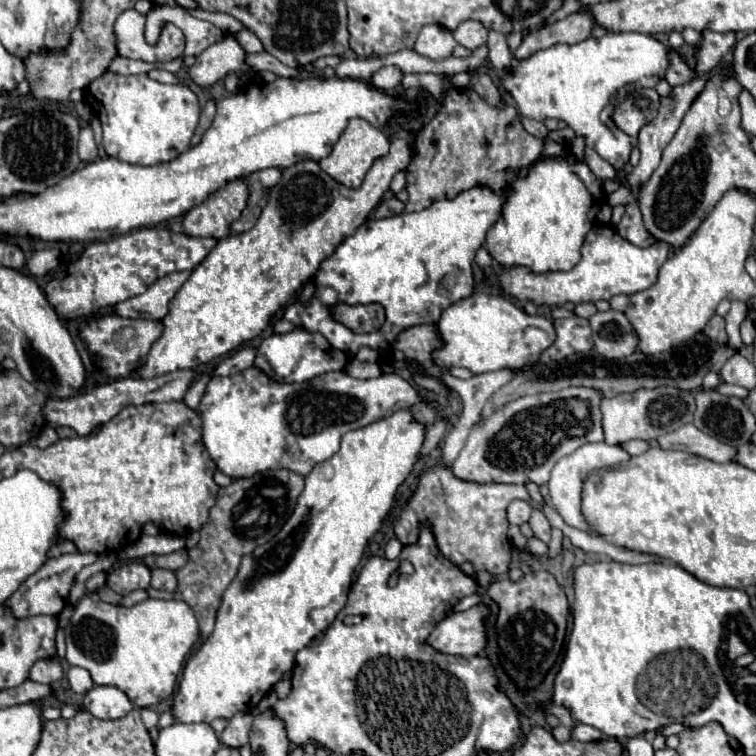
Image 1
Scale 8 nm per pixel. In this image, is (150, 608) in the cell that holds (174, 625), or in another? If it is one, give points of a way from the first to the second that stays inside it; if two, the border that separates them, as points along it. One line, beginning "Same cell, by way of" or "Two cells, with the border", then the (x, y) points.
Same cell, by way of (166, 632)

